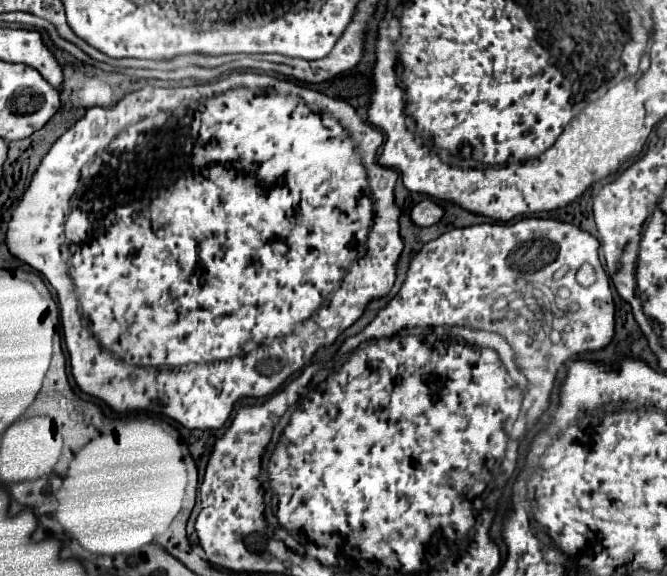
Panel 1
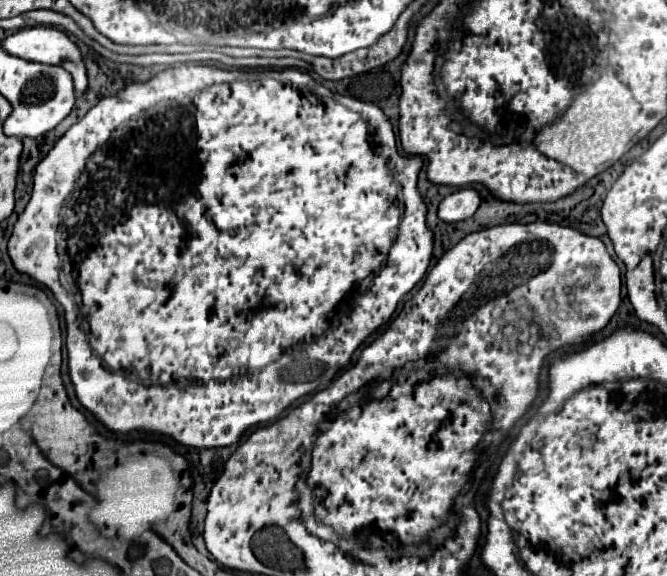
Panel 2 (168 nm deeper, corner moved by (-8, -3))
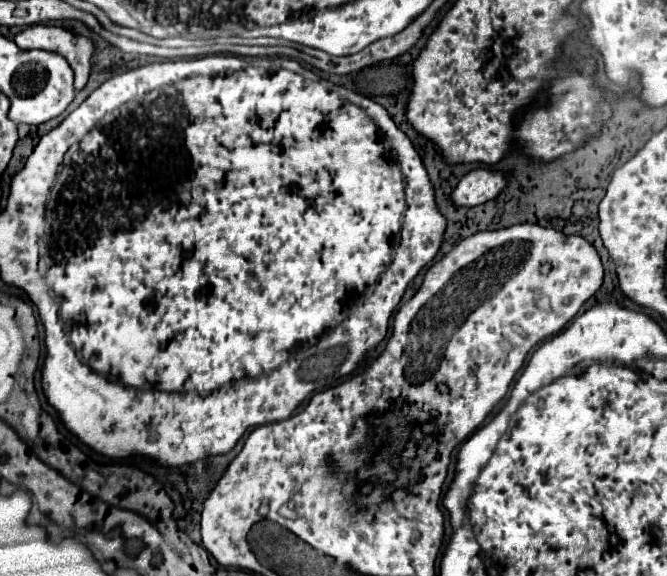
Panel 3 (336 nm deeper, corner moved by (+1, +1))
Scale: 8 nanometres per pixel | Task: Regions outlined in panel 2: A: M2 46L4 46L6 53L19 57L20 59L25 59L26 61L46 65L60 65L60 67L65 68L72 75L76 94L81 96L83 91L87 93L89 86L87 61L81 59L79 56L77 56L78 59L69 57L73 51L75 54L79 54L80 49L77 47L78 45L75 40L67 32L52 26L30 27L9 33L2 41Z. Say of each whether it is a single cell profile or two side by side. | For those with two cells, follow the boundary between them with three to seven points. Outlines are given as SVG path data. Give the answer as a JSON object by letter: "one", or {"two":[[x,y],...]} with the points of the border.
{"A":"one"}

